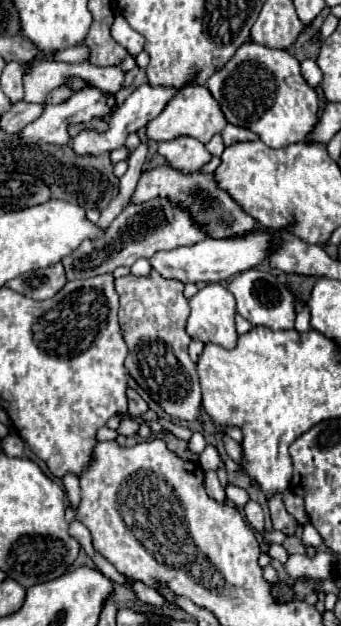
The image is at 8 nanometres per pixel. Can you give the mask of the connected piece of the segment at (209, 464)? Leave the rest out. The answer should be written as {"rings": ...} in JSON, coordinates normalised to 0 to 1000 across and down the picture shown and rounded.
{"rings":[[[607,711],[587,725],[587,743],[598,749],[645,749],[645,746],[657,746],[657,733],[630,712]]]}

